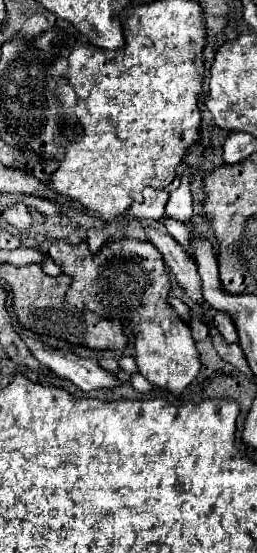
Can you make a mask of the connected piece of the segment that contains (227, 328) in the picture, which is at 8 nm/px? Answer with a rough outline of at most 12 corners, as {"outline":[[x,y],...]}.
{"outline":[[225,312],[215,314],[215,326],[227,344],[237,342],[233,320]]}

